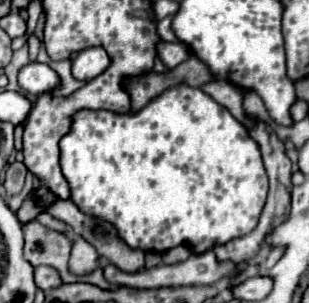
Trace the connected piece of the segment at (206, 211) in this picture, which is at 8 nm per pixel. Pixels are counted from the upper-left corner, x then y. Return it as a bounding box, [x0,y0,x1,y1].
[60,83,268,253]

